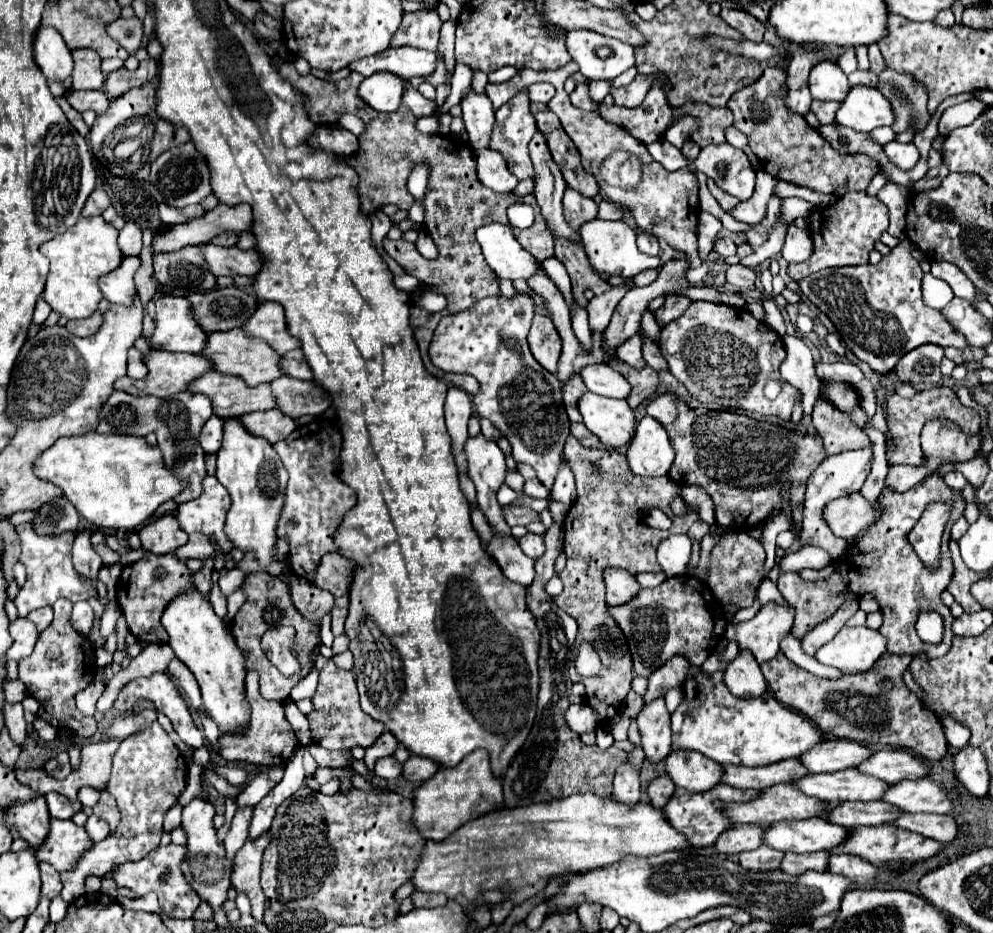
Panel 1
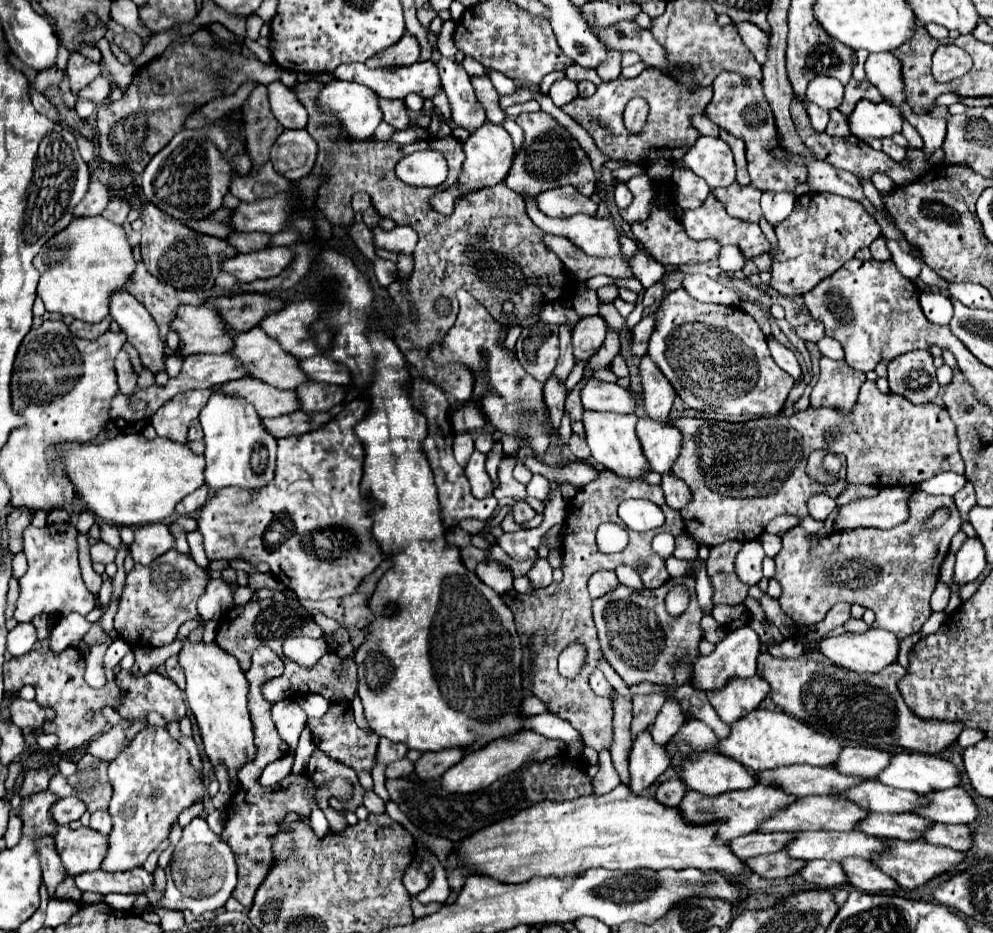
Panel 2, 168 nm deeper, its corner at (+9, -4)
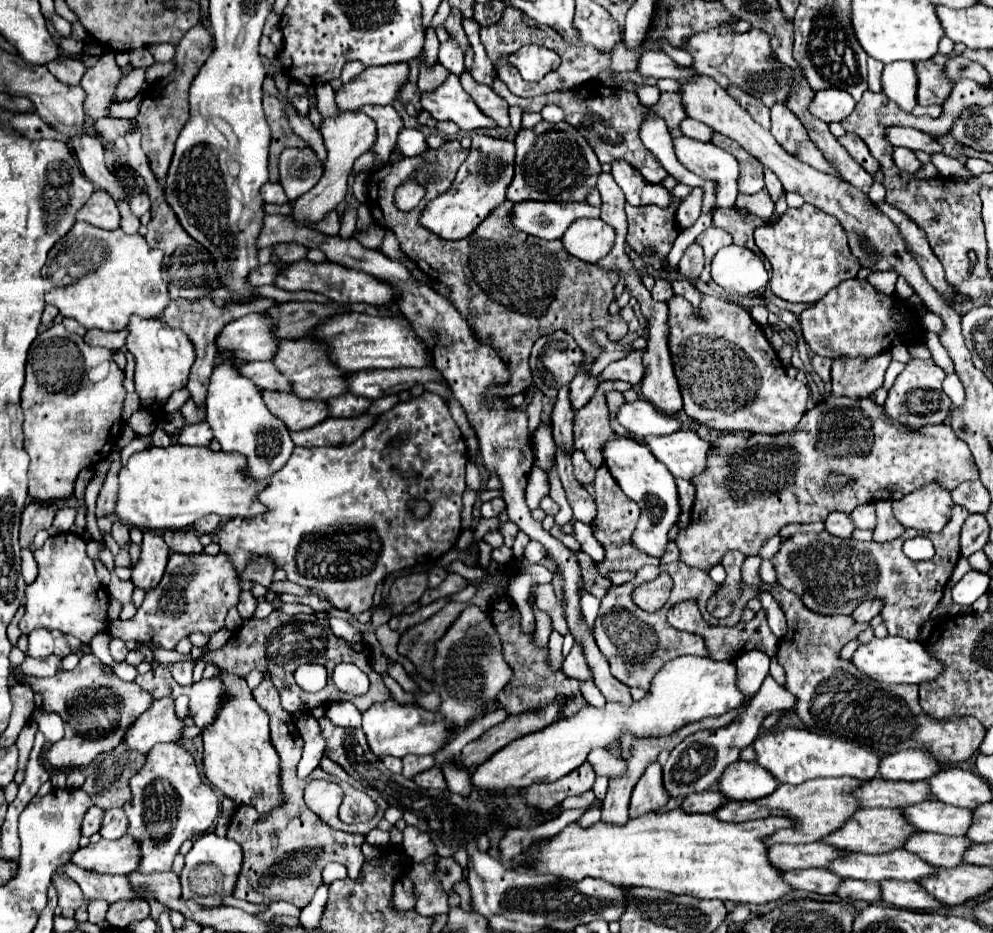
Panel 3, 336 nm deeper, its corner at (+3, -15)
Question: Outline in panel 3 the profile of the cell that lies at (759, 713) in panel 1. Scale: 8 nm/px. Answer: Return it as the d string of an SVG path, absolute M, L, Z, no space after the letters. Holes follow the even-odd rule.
M804 728L760 732L752 748L756 752L758 766L768 770L780 784L800 784L804 780L812 780L820 776L834 776L834 778L850 776L858 780L872 780L878 772L878 758L872 752L852 742L820 736Z

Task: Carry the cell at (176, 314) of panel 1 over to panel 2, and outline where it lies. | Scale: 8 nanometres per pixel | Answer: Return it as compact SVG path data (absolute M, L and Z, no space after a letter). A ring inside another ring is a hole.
M184 305L172 327L178 331L184 347L180 349L182 355L192 353L228 353L234 347L234 331L228 331L220 313L210 307L192 307Z

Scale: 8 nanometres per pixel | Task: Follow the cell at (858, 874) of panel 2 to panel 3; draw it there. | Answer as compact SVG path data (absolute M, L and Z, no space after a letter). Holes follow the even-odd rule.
M882 880L878 882L882 902L906 910L934 910L940 908L942 902L932 898L918 882L900 882L900 880Z

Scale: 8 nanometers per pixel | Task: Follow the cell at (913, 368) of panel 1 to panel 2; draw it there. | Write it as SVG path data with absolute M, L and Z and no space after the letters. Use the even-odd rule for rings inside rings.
M916 349L892 359L888 363L888 387L890 393L902 395L914 405L932 403L938 395L940 383L936 379L930 351Z

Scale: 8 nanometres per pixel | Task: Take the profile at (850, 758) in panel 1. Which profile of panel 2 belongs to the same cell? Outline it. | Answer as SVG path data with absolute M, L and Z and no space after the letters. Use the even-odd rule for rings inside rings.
M844 747L844 757L840 757L840 773L848 773L854 777L874 779L880 771L888 767L892 753L874 749L874 747Z

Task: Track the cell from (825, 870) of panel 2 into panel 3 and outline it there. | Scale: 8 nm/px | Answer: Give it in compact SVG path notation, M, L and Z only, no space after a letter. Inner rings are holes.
M844 878L842 884L838 884L836 896L838 896L838 898L848 898L848 900L878 902L878 900L880 900L880 888L878 888L878 884L874 884L874 882Z

